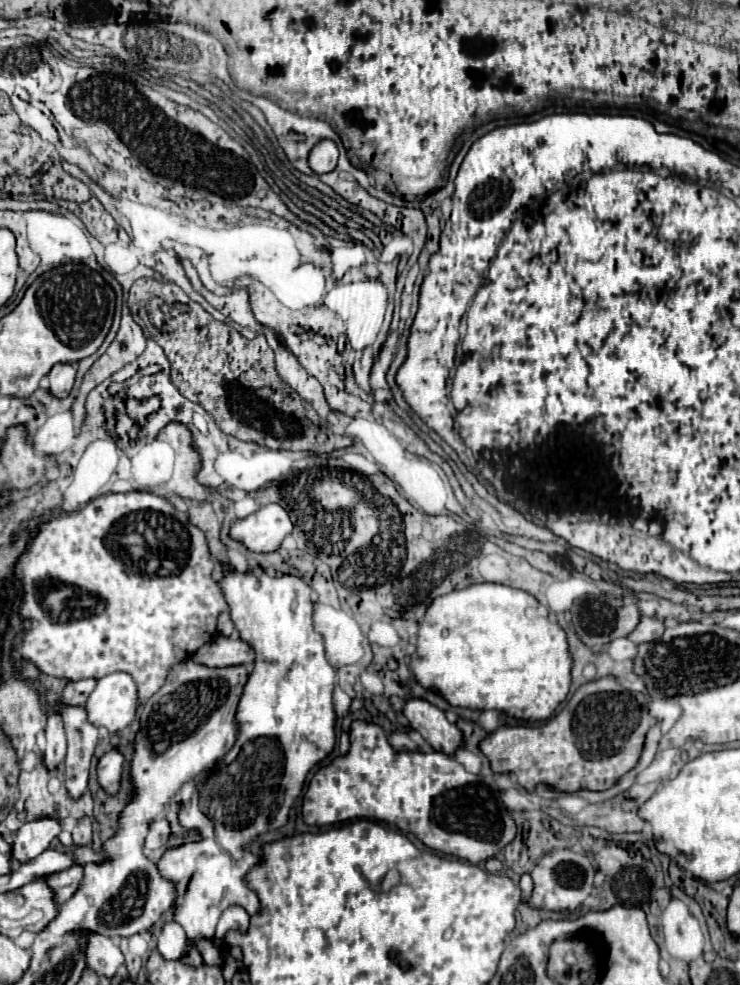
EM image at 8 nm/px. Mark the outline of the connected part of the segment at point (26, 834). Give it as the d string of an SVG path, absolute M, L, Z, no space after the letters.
M40 819L22 825L12 843L12 859L20 863L32 861L50 847L50 841L60 831L62 831L62 823L58 819Z

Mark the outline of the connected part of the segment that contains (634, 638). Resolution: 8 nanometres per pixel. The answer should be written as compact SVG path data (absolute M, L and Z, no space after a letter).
M642 617L638 627L628 635L628 639L636 645L640 643L650 643L650 641L656 641L658 637L662 637L664 633L664 623L660 619L654 619L654 617Z

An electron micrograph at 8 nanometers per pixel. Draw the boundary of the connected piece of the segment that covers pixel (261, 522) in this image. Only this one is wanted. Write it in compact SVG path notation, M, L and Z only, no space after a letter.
M270 503L260 507L256 513L238 519L232 525L230 535L242 541L250 551L270 553L280 547L282 539L292 531L292 527L294 525L288 511L278 503Z

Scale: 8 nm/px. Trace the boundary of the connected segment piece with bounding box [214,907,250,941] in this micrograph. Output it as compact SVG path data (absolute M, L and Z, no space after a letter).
M230 907L230 909L226 909L226 911L222 913L218 925L216 925L216 935L214 935L214 939L216 939L216 941L222 941L228 929L246 931L246 929L248 929L248 921L250 921L250 915L248 915L242 907Z

